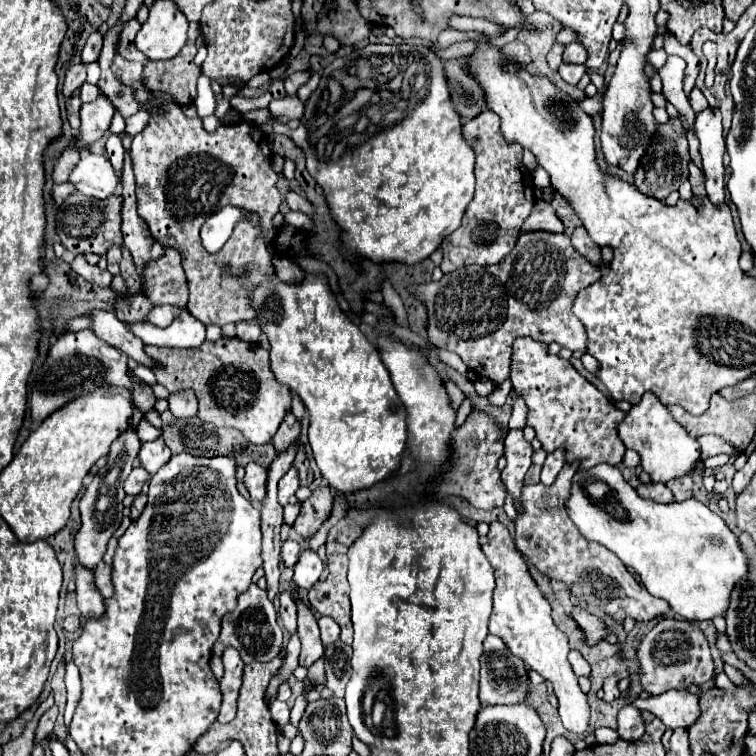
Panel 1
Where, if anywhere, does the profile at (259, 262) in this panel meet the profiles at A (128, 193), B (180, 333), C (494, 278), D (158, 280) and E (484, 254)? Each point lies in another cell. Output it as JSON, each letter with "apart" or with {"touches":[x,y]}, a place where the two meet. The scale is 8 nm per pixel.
{"A":{"touches":[136,198]},"B":{"touches":[195,317]},"C":"apart","D":{"touches":[183,270]},"E":"apart"}

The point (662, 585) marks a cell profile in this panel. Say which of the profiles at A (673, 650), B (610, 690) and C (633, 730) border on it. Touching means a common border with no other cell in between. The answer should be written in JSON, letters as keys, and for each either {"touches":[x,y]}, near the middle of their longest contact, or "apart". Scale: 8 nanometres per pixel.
{"A":{"touches":[684,619]},"B":"apart","C":"apart"}

